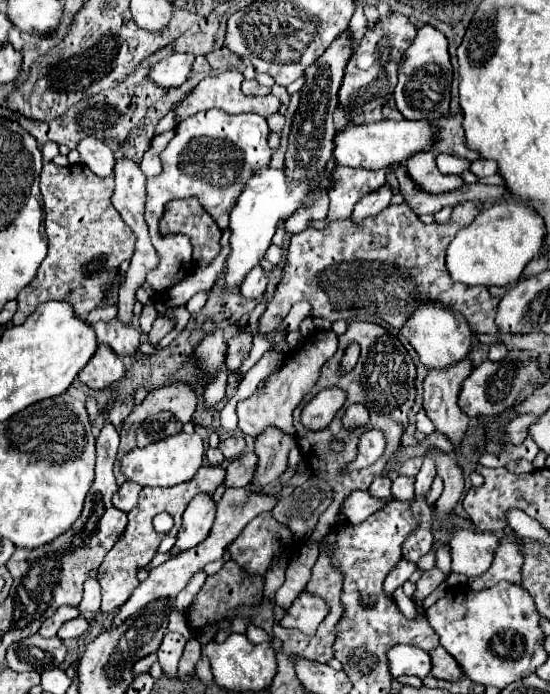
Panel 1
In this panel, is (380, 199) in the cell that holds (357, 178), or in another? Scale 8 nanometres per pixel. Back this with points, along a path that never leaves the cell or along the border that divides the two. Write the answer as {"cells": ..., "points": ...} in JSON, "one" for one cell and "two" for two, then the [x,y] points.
{"cells":"two","points":[[351,218],[358,200],[364,199],[386,184]]}

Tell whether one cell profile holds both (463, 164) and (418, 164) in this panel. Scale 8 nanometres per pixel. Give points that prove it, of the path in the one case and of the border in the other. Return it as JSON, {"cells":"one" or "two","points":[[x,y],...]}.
{"cells":"two","points":[[437,152],[436,164],[438,170],[442,174],[460,175]]}

